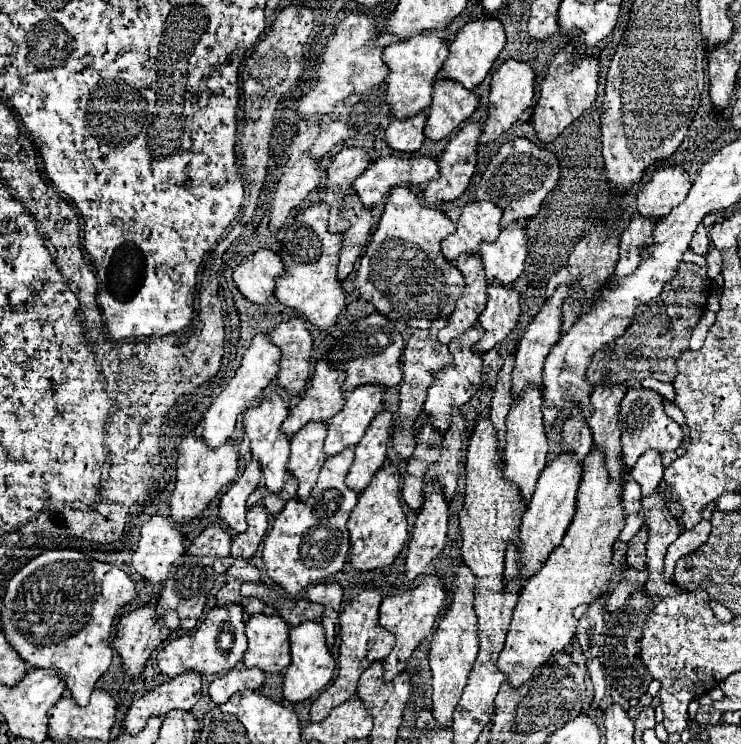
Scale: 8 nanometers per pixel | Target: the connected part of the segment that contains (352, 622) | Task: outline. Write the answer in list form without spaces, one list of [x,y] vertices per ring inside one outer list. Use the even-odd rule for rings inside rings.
[[[371,588],[367,592],[361,592],[341,614],[341,646],[339,646],[339,674],[331,686],[327,686],[319,698],[311,704],[309,720],[321,722],[329,716],[329,712],[347,702],[355,696],[355,688],[359,682],[359,676],[363,670],[367,670],[373,662],[381,662],[395,646],[393,634],[379,626],[379,604],[381,604],[381,592]]]

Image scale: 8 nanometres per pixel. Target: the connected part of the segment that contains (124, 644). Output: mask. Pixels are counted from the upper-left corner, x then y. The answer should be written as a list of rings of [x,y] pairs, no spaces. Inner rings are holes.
[[[157,594],[151,598],[149,604],[143,604],[143,606],[139,606],[135,612],[129,612],[129,614],[121,616],[121,620],[119,620],[117,628],[115,628],[113,648],[119,652],[123,670],[129,674],[129,678],[141,676],[141,672],[145,670],[145,662],[147,662],[147,658],[151,656],[151,652],[157,650],[157,648],[171,636],[171,632],[175,630],[175,626],[171,628],[171,626],[167,624],[167,620],[157,618],[157,614],[155,614],[155,604],[157,604]]]

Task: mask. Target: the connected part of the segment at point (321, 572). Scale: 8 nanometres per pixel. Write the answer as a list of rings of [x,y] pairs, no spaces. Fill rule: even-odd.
[[[345,448],[345,452],[327,458],[309,500],[289,500],[265,536],[261,554],[265,572],[291,598],[299,596],[307,586],[337,574],[347,560],[349,534],[345,524],[357,504],[357,494],[345,486],[345,476],[353,464],[353,456],[353,448]]]

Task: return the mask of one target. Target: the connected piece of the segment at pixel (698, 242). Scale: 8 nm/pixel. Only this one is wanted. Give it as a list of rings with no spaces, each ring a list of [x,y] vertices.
[[[703,224],[695,230],[689,250],[691,250],[691,252],[695,252],[695,254],[701,254],[701,256],[705,256],[705,254],[707,254],[707,250],[709,250],[709,236],[707,236],[707,230],[705,230],[705,226],[703,226]]]

